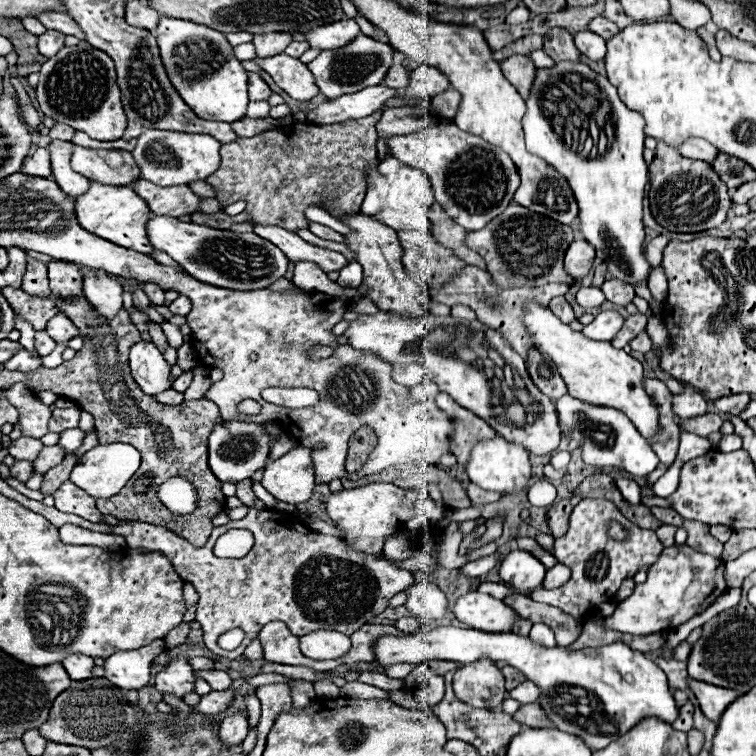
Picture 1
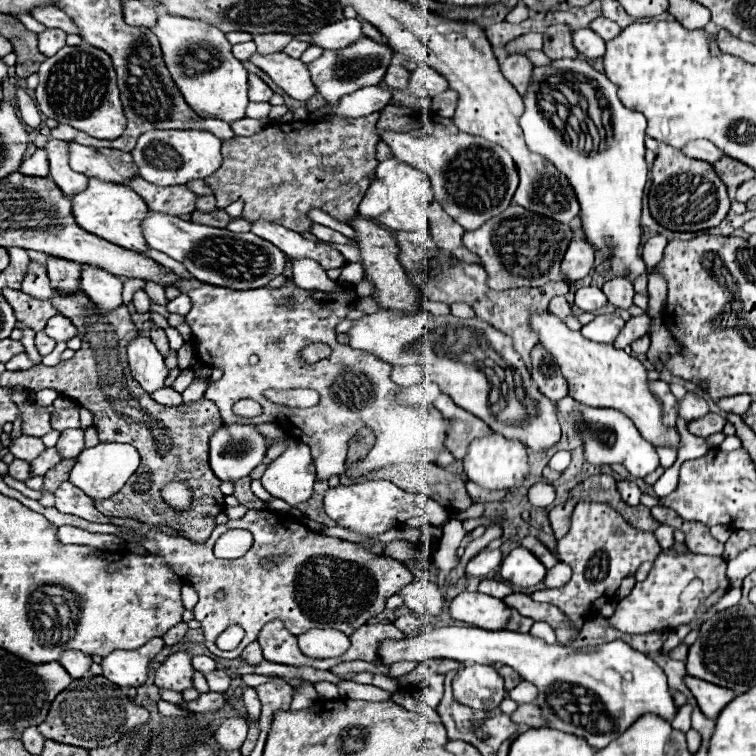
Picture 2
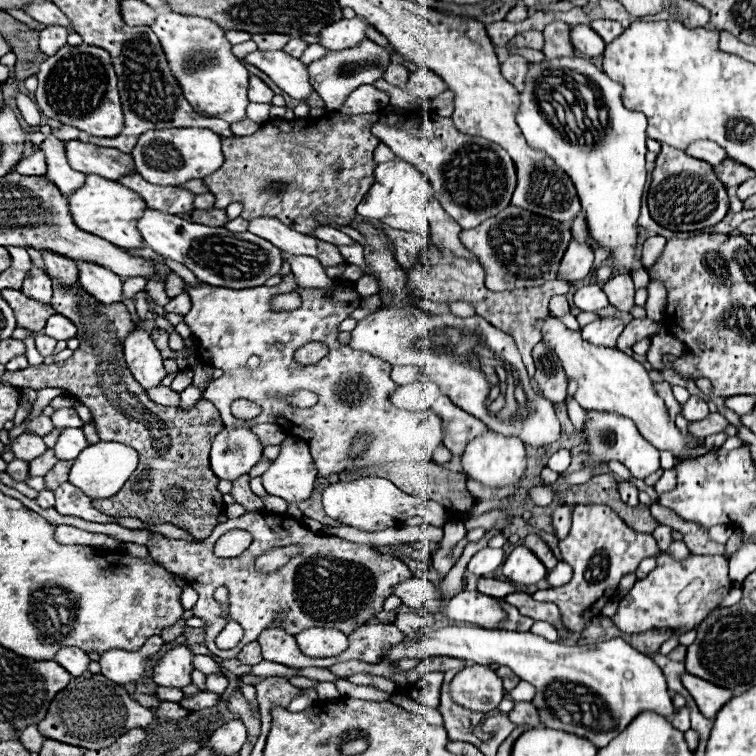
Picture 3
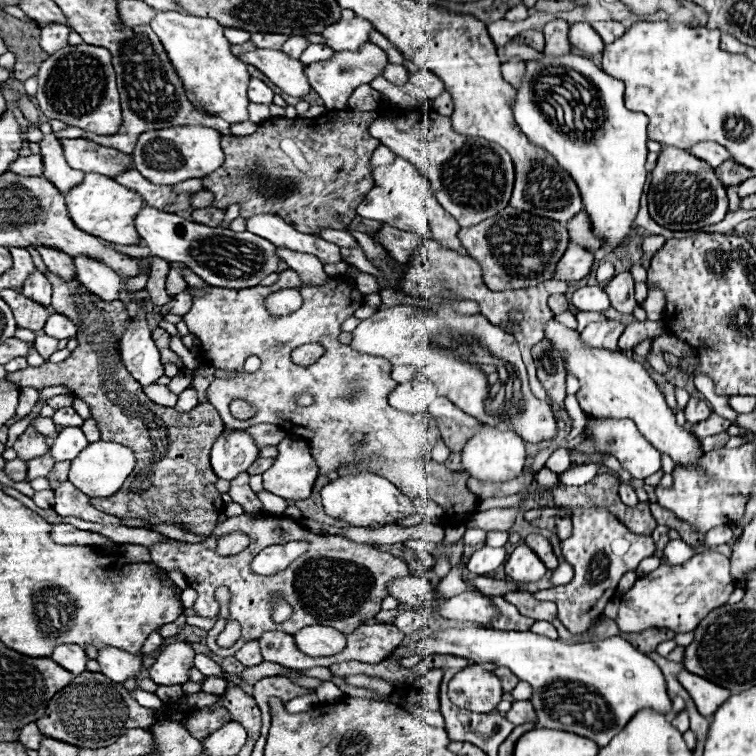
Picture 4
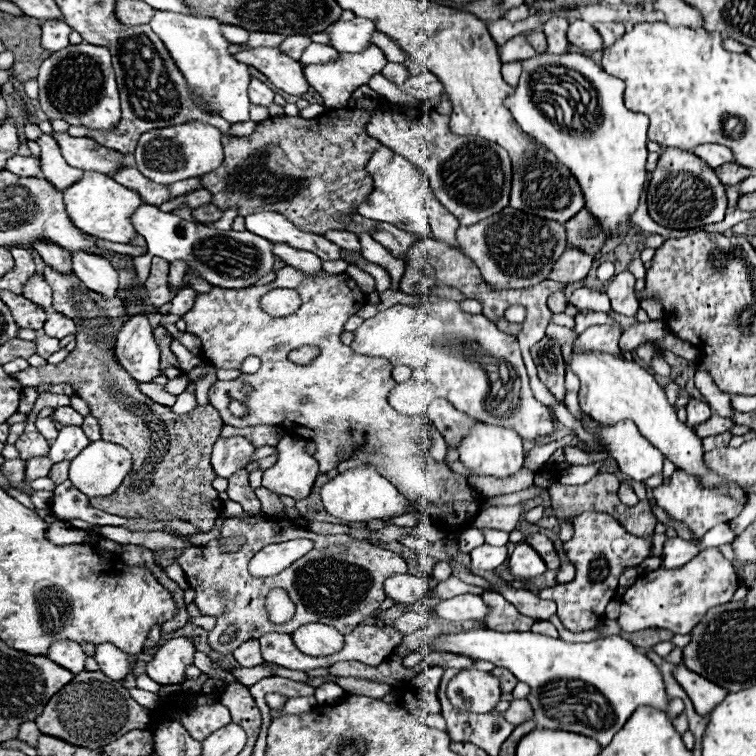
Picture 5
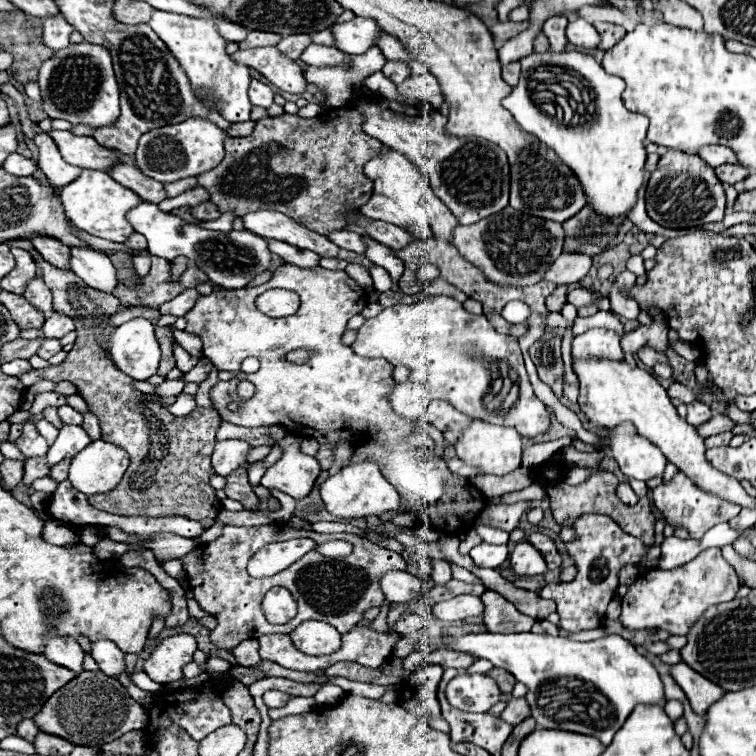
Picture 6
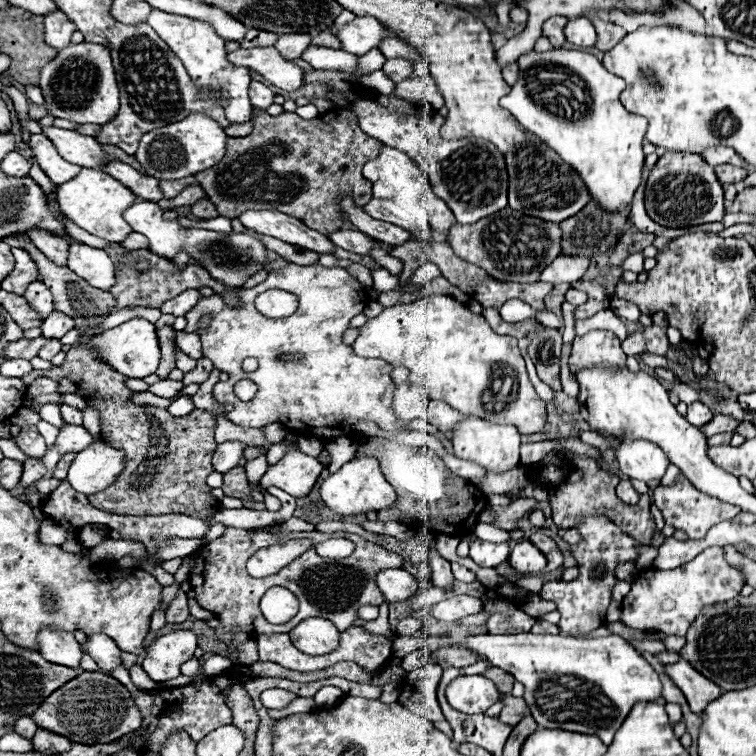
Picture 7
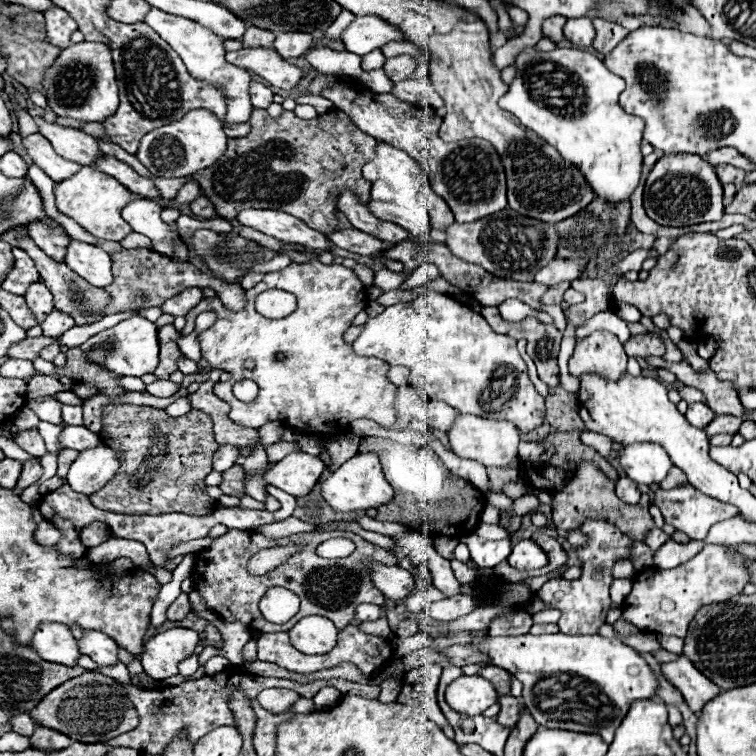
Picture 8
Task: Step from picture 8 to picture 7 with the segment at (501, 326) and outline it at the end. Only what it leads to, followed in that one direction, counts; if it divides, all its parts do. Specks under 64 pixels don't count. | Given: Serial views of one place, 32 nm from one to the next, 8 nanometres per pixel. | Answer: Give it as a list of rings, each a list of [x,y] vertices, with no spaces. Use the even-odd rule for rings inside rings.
[[[484,308],[482,316],[498,332],[514,338],[530,338],[528,354],[538,368],[538,376],[552,390],[560,390],[560,346],[562,334],[556,328],[540,326],[536,320],[528,318],[524,322],[504,322],[496,308]]]

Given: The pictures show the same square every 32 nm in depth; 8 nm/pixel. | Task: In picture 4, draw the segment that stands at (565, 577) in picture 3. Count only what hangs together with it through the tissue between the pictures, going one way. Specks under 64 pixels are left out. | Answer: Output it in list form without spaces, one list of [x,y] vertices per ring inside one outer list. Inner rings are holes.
[[[564,562],[564,564],[560,564],[560,568],[554,570],[552,582],[554,582],[554,586],[562,586],[562,584],[568,584],[572,578],[574,578],[574,568]]]

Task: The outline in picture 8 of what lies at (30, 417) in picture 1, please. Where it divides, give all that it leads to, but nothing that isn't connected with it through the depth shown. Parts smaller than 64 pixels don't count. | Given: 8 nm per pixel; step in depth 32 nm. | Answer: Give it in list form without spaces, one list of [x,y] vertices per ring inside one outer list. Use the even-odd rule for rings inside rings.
[[[40,422],[40,424],[38,424],[38,430],[40,430],[42,438],[46,440],[48,452],[58,452],[58,448],[60,448],[58,438],[60,438],[62,426],[64,426],[64,424],[50,424],[50,422]]]

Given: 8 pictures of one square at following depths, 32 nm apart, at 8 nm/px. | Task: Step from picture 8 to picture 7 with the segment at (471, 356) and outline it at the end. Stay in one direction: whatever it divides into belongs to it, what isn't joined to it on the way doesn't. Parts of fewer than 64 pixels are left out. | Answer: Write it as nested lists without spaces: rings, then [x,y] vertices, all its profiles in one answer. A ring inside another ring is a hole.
[[[428,294],[428,296],[424,296],[416,302],[410,302],[410,304],[394,304],[394,306],[384,308],[382,314],[378,314],[376,318],[370,318],[360,328],[360,336],[356,338],[352,348],[358,356],[382,358],[382,360],[390,362],[392,366],[406,366],[410,370],[410,382],[422,386],[430,394],[430,398],[444,400],[452,408],[460,410],[462,414],[482,416],[484,420],[494,420],[494,422],[508,422],[508,414],[506,412],[498,412],[498,414],[484,412],[481,398],[492,381],[492,369],[496,364],[504,362],[508,366],[514,366],[514,370],[518,372],[518,426],[516,428],[520,430],[520,434],[540,432],[546,424],[546,406],[540,400],[540,396],[534,392],[532,382],[528,380],[526,364],[524,364],[520,350],[516,346],[516,338],[496,334],[488,326],[488,322],[484,320],[484,316],[470,312],[464,304],[460,304],[458,300],[454,300],[450,296]]]

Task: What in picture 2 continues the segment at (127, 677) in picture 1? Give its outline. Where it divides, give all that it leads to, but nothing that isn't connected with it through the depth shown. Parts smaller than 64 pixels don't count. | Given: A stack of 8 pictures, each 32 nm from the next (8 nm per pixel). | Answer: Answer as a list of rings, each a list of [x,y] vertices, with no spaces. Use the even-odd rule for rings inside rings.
[[[154,638],[148,644],[144,644],[136,652],[124,652],[124,650],[114,650],[102,658],[102,674],[126,688],[126,686],[140,686],[148,678],[148,662],[164,648],[162,638]]]

